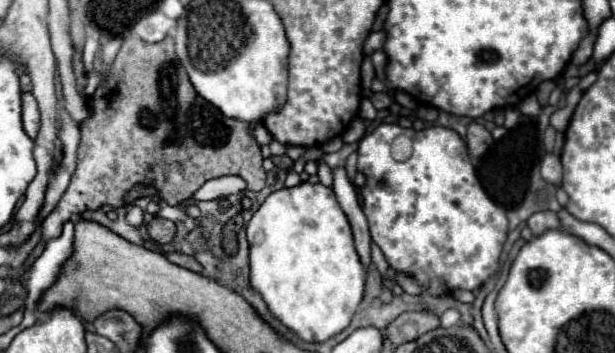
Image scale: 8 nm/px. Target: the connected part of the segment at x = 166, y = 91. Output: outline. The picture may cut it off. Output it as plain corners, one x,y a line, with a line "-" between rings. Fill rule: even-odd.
166,36
162,42
148,44
140,38
126,38
116,62
106,70
106,78
98,90
90,96
90,118
82,124
82,140
76,156
76,172
72,174
70,186
56,204
56,208
44,218
40,228
40,242
30,252
26,268
42,254
46,244
62,234
64,222
82,216
86,210
98,210
102,206
122,206
124,194
136,184
154,184
160,190
160,198
166,204
180,204
192,198
192,194
212,178
234,174
246,180
248,190
258,192
264,188
266,172
262,168
262,154
256,140
246,132
242,120
226,118
210,102
198,96
188,80
186,70
174,54
174,40

